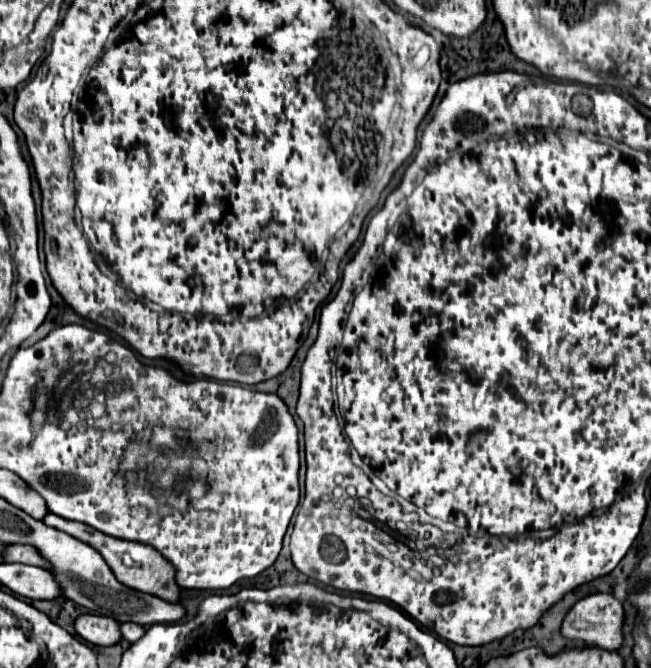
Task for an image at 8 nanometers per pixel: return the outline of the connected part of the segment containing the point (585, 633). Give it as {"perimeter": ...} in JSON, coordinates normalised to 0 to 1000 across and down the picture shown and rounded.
{"perimeter":[[[908,889],[889,898],[868,922],[862,946],[877,958],[896,958],[899,964],[917,964],[929,973],[951,973],[957,967],[957,904],[942,889]]]}

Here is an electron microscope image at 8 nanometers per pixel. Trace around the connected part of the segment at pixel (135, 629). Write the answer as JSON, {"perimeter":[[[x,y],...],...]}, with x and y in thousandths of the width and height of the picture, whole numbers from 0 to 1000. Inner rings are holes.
{"perimeter":[[[195,931],[195,934],[186,937],[186,949],[189,949],[192,958],[198,958],[198,961],[210,961],[214,955],[220,955],[223,940],[214,937],[214,934],[198,934],[198,931]]]}

